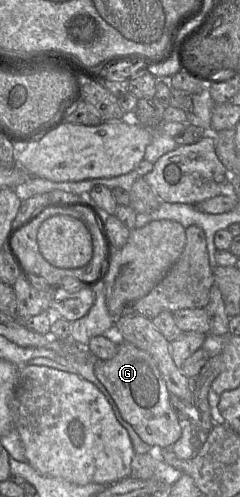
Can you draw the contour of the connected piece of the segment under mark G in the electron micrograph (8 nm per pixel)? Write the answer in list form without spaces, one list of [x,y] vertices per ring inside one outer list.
[[[126,341],[118,342],[117,354],[109,360],[98,359],[94,365],[98,380],[117,405],[121,416],[151,446],[170,448],[182,435],[182,422],[176,415],[170,392],[154,359],[144,350]]]

